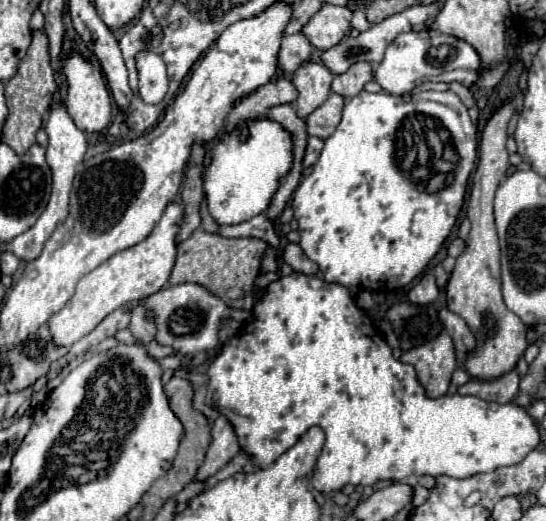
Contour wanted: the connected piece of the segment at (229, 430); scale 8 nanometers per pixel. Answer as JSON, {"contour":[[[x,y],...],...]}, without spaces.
{"contour":[[[220,415],[212,425],[212,443],[208,447],[204,465],[196,473],[196,479],[204,481],[216,475],[216,471],[220,471],[238,451],[240,451],[240,443],[234,433],[234,427],[224,415]]]}

